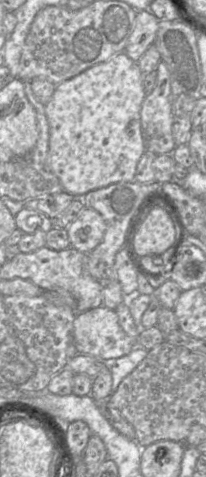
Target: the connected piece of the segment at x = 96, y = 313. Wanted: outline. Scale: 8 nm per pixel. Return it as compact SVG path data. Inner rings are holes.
M105 306L77 313L73 322L73 344L80 354L111 363L128 355L136 341L121 328L115 310Z

